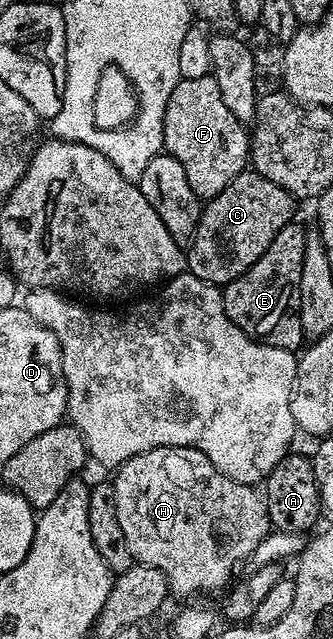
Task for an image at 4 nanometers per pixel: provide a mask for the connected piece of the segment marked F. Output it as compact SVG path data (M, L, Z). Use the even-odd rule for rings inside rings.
M211 76L198 78L182 78L175 84L171 92L171 100L167 100L165 119L163 120L164 149L179 164L183 164L183 172L187 172L187 181L190 182L195 196L208 200L219 196L235 176L244 174L249 162L249 137L240 127L235 116L231 116L231 108L223 104L223 92L219 92L219 84Z

